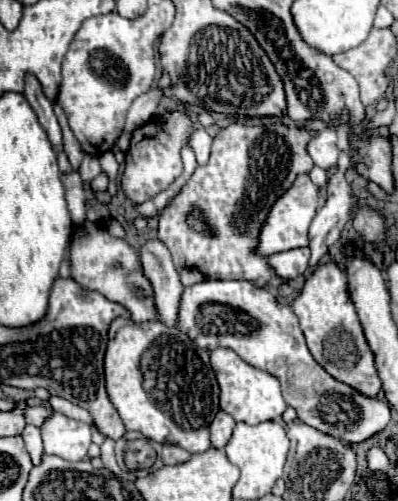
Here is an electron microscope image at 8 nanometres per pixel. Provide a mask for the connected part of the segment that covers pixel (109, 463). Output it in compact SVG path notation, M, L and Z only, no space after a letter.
M105 439L105 443L101 445L101 459L103 459L103 465L105 465L111 473L115 473L117 477L127 479L127 481L135 481L135 479L137 479L137 477L135 477L135 473L125 473L125 471L117 465L113 447L115 447L115 441L113 441L113 439Z

